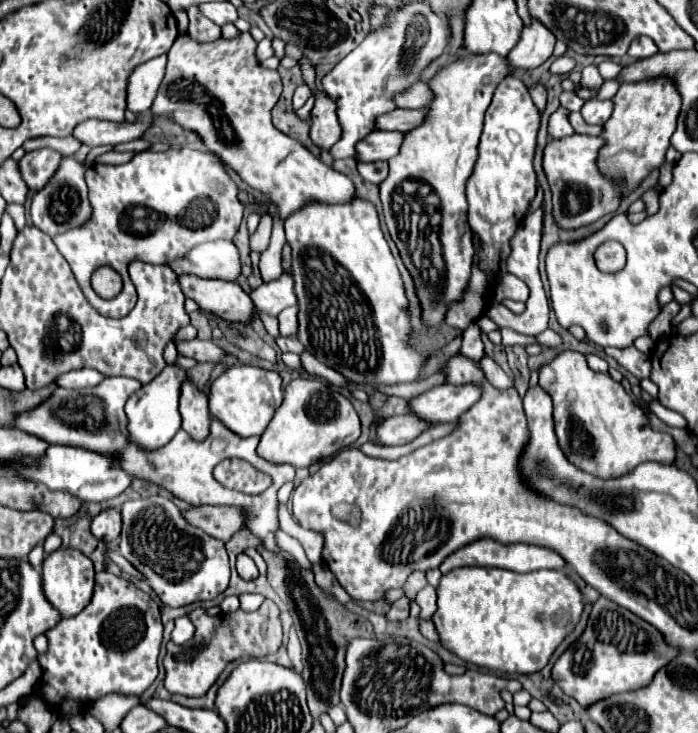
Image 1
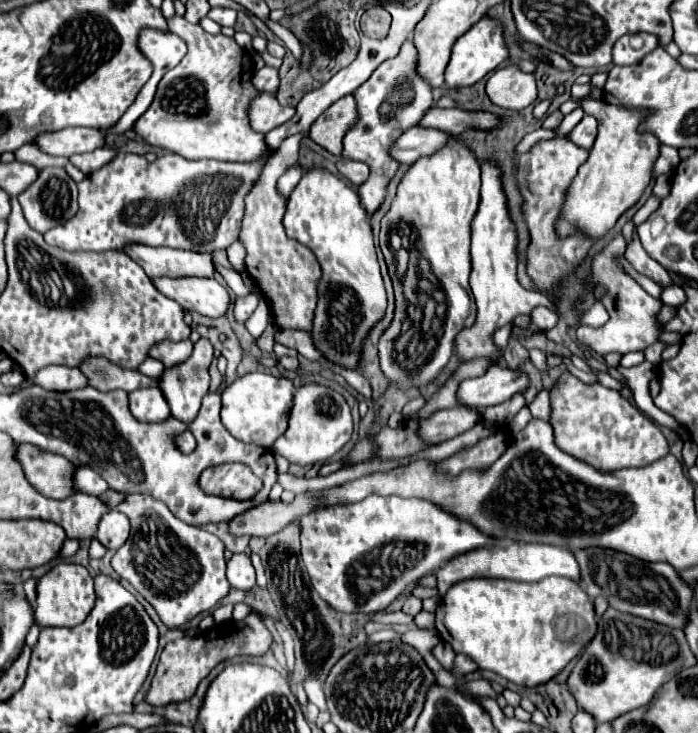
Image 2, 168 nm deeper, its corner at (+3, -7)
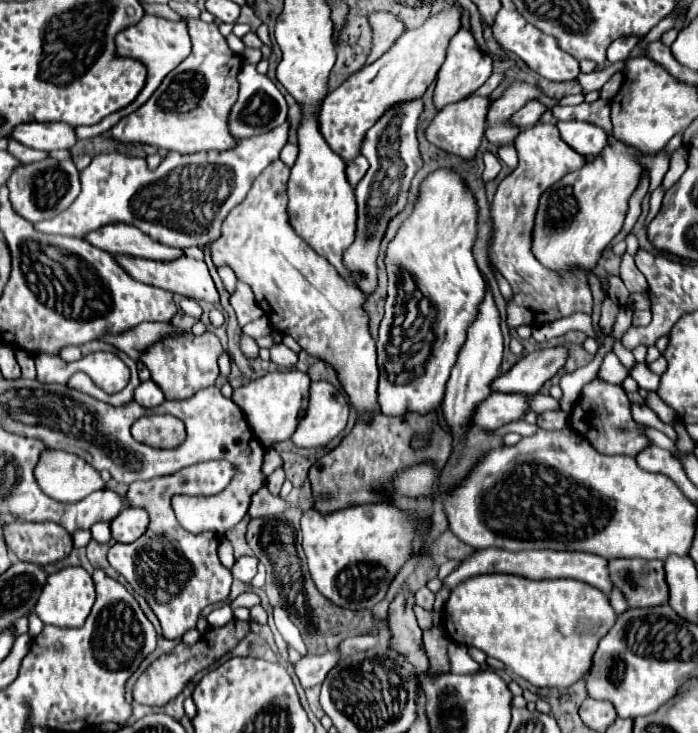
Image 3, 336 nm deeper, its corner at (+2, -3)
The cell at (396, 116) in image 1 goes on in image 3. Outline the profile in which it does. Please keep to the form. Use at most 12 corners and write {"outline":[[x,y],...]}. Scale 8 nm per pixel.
{"outline":[[530,101],[516,111],[510,121],[514,127],[538,123],[546,107]]}

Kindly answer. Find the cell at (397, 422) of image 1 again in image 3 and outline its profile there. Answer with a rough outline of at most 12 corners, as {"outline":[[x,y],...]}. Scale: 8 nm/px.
{"outline":[[490,393],[470,425],[498,429],[528,411],[526,395]]}

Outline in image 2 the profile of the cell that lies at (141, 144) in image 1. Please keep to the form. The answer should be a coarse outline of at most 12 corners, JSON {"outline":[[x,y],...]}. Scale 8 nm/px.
{"outline":[[107,147],[71,155],[69,161],[89,175],[101,169],[111,157]]}

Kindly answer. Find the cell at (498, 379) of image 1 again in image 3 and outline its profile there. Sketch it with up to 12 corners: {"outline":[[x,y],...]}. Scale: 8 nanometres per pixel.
{"outline":[[532,395],[530,409],[536,413],[558,409],[550,395]]}

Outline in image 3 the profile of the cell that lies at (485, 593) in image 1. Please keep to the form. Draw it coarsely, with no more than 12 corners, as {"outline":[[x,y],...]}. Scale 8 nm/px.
{"outline":[[492,573],[442,625],[536,687],[586,675],[614,621],[574,579]]}

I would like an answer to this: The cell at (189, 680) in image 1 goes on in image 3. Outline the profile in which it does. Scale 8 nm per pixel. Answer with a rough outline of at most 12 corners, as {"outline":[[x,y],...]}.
{"outline":[[250,621],[178,643],[136,681],[134,701],[166,705],[250,633]]}

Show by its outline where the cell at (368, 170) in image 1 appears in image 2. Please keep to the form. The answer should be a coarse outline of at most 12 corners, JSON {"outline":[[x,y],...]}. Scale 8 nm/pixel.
{"outline":[[345,157],[337,161],[337,171],[355,187],[369,177],[369,167]]}

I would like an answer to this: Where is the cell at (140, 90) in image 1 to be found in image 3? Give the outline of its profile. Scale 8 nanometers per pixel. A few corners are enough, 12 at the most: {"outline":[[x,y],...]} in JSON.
{"outline":[[144,15],[118,33],[118,55],[148,69],[138,99],[90,125],[78,139],[110,131],[150,99],[190,55],[186,23]]}

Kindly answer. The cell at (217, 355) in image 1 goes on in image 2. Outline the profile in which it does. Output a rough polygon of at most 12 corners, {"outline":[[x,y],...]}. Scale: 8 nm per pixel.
{"outline":[[189,339],[155,343],[147,355],[165,367],[185,361],[193,351]]}

